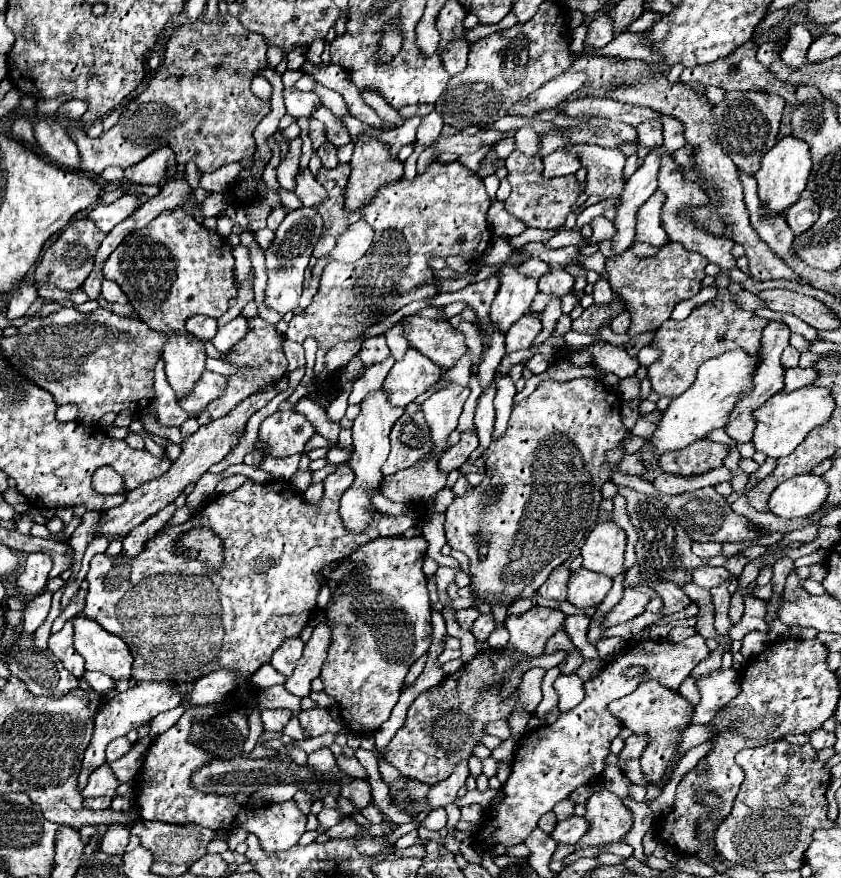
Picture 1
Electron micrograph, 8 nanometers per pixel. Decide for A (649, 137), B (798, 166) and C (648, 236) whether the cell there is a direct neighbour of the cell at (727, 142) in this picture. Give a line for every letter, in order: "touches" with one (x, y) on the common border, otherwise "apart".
A: apart
B: touches (763, 155)
C: apart

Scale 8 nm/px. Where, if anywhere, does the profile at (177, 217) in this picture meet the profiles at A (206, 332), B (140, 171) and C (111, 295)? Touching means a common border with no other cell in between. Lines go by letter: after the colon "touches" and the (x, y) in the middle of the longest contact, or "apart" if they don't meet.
A: touches (194, 316)
B: apart
C: touches (119, 286)

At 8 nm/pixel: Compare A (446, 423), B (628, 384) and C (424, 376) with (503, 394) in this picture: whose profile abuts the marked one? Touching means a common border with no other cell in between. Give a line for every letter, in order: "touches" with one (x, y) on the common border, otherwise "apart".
A: apart
B: apart
C: apart

